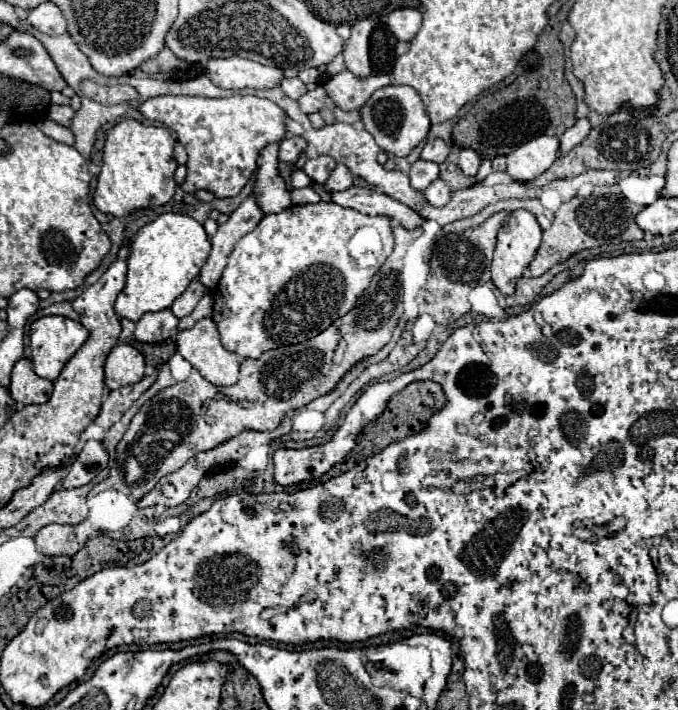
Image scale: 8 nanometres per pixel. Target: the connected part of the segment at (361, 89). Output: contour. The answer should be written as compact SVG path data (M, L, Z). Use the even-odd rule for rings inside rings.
M342 70L324 84L324 90L340 110L360 110L374 90L390 84L388 74L358 78L352 72Z

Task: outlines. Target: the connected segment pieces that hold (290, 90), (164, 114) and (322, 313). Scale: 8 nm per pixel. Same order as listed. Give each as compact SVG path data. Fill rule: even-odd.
M298 78L284 80L284 82L280 84L280 88L282 88L282 92L284 92L288 98L292 98L292 100L298 100L300 96L304 96L304 94L308 92L306 84L304 84L302 80L298 80Z
M156 96L138 106L138 112L162 122L176 132L178 142L188 154L188 174L182 190L194 194L196 190L214 192L216 198L236 196L256 170L260 150L284 138L286 114L270 100L256 96L230 98L200 98L200 96Z
M334 202L290 206L280 214L266 214L260 224L234 246L220 284L212 292L212 320L218 326L222 346L242 358L256 360L278 346L314 338L354 308L358 296L370 286L370 280L392 252L392 246L394 236L386 216L362 216ZM364 230L372 230L372 238L364 238Z

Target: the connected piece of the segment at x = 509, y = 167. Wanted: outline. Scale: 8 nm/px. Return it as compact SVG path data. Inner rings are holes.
M538 136L506 156L506 172L516 182L528 182L540 176L558 158L558 138Z

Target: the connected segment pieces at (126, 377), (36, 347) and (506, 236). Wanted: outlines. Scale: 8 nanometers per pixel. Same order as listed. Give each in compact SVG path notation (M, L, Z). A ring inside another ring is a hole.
M118 344L106 358L106 386L110 390L136 384L144 376L144 356L130 344Z
M44 316L30 324L30 348L32 348L32 364L34 372L46 380L56 380L62 372L64 364L76 354L76 350L86 342L88 330L70 318L64 316Z
M516 210L506 218L506 224L498 232L498 244L492 260L492 282L502 294L514 294L516 282L522 278L524 270L534 260L542 242L542 228L528 210Z

